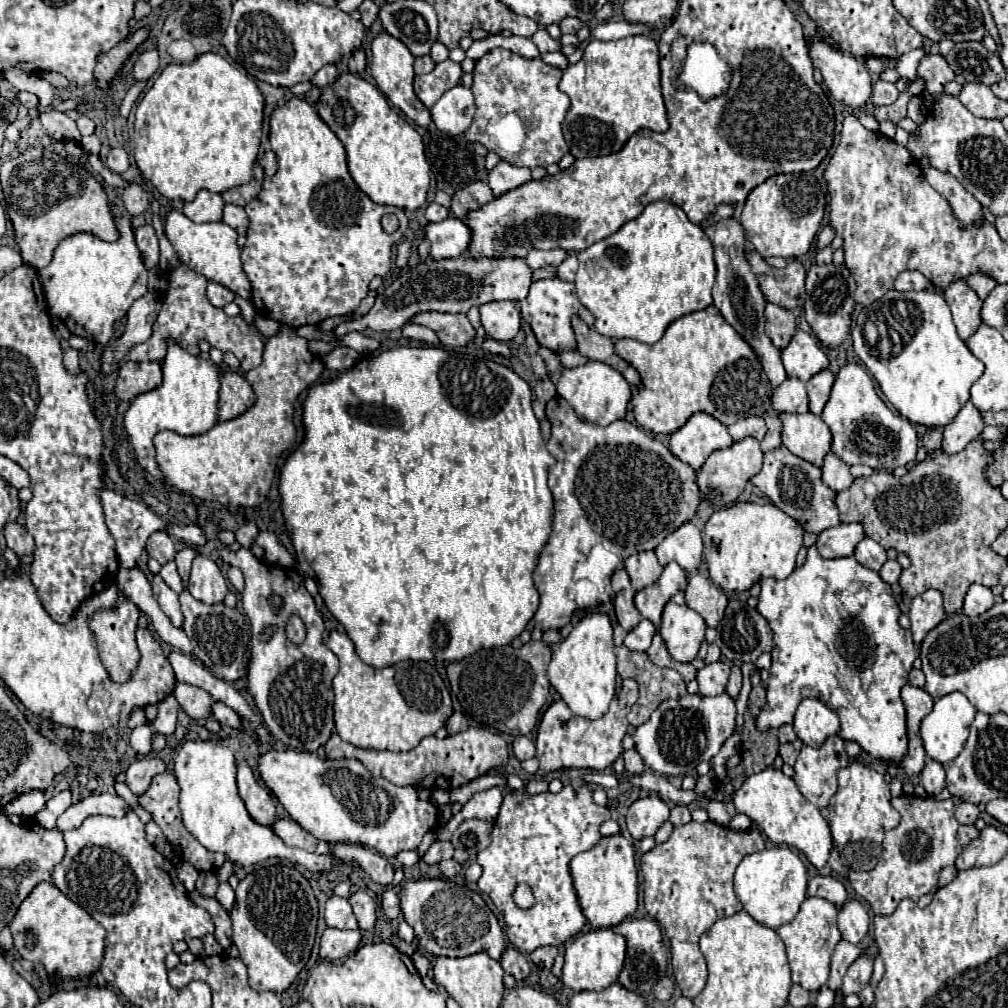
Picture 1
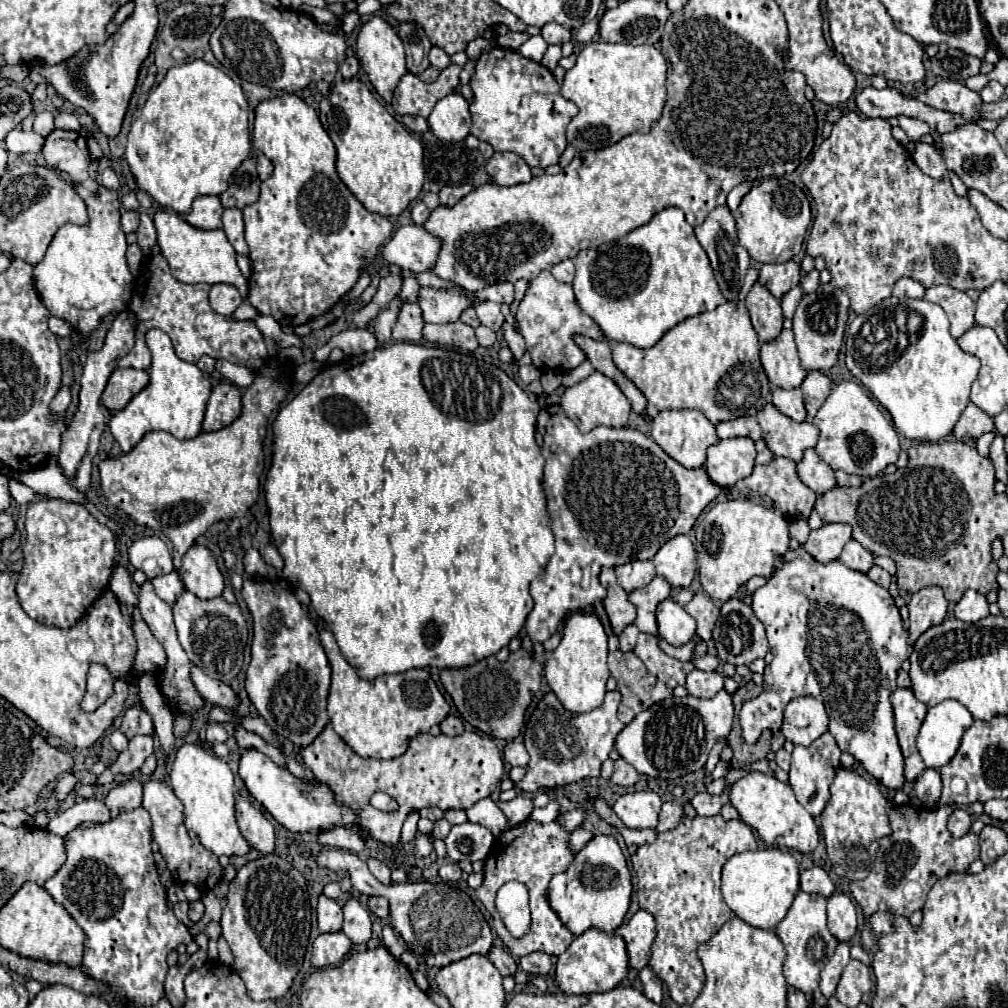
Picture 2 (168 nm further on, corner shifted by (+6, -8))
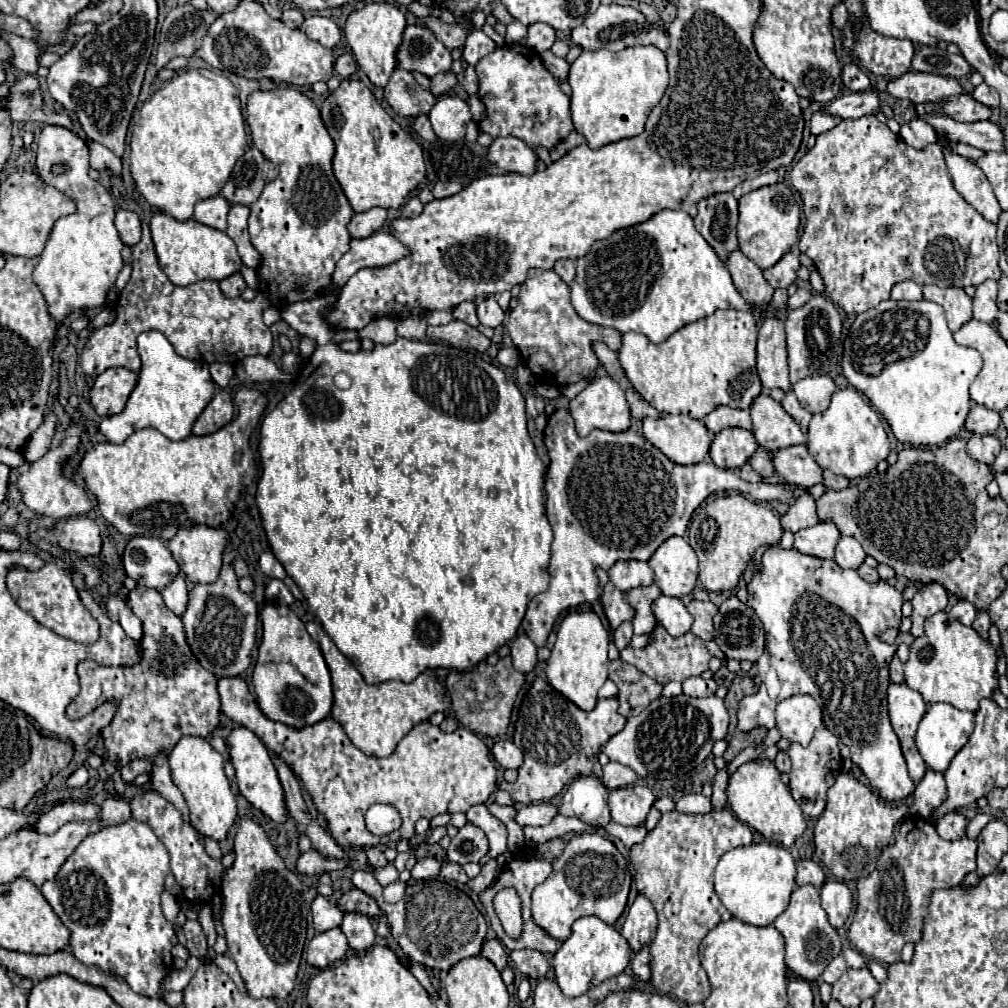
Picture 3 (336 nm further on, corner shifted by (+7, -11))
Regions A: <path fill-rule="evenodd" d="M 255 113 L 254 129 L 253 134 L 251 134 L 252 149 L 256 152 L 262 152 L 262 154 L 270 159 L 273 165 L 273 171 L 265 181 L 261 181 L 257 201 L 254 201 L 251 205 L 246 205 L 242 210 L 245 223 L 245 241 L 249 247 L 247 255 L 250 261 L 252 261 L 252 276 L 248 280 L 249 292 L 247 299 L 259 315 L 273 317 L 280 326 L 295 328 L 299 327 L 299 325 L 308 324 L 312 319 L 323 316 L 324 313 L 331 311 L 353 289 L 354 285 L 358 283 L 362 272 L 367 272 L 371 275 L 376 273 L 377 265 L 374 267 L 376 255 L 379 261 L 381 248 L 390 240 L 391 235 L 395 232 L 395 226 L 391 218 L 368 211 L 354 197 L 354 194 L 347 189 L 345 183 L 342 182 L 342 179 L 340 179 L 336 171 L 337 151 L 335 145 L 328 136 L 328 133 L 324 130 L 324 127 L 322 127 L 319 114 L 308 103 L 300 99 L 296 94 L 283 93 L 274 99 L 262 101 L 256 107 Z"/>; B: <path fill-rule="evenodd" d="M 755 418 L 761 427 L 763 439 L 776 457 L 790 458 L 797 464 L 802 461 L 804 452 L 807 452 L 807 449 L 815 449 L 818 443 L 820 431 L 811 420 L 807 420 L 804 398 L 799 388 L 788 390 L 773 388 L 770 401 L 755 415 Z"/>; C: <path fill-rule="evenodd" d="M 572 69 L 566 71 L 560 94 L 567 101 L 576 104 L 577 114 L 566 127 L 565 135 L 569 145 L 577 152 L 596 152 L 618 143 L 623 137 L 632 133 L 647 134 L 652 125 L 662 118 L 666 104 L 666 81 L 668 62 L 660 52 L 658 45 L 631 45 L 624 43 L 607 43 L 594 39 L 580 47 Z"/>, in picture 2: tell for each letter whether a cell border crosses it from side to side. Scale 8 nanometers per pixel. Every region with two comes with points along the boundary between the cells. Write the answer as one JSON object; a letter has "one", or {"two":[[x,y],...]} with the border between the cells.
{"A":"one","B":{"two":[[769,401],[793,420],[806,420]]},"C":"one"}

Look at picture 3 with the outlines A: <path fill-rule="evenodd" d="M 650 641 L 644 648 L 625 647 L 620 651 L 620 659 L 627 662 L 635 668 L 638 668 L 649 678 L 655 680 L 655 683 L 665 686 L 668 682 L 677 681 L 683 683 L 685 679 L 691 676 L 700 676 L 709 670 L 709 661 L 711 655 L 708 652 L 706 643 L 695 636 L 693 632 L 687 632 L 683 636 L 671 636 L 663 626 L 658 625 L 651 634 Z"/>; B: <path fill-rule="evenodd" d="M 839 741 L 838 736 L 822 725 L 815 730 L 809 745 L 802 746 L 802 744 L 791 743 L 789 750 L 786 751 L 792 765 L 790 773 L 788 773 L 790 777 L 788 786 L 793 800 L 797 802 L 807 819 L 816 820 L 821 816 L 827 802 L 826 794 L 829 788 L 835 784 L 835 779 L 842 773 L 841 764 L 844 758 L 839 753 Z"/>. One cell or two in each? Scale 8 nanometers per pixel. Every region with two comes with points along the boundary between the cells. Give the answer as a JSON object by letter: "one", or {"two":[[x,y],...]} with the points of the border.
{"A":"one","B":"one"}

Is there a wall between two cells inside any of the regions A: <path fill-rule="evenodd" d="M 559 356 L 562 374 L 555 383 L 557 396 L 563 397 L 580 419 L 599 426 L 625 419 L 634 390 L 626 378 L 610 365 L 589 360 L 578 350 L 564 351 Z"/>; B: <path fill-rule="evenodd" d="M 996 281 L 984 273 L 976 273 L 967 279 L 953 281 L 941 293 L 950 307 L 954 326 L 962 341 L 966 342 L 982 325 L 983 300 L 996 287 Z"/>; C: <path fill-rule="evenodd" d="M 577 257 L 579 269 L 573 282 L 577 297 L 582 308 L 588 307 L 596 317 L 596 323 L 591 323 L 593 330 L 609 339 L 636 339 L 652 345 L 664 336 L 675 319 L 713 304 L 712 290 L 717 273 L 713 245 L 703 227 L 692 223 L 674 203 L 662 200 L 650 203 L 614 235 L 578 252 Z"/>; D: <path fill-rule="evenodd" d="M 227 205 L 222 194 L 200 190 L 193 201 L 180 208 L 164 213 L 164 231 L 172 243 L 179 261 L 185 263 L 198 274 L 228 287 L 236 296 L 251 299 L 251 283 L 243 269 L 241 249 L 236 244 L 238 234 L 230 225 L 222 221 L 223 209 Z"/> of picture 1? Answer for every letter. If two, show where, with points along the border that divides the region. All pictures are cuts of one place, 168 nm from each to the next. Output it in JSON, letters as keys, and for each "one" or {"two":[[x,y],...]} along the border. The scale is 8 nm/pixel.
{"A":{"two":[[588,359],[583,364],[573,368],[562,368]]},"B":{"two":[[965,279],[965,282],[982,300]]},"C":"one","D":{"two":[[179,209],[195,222],[221,221]]}}

